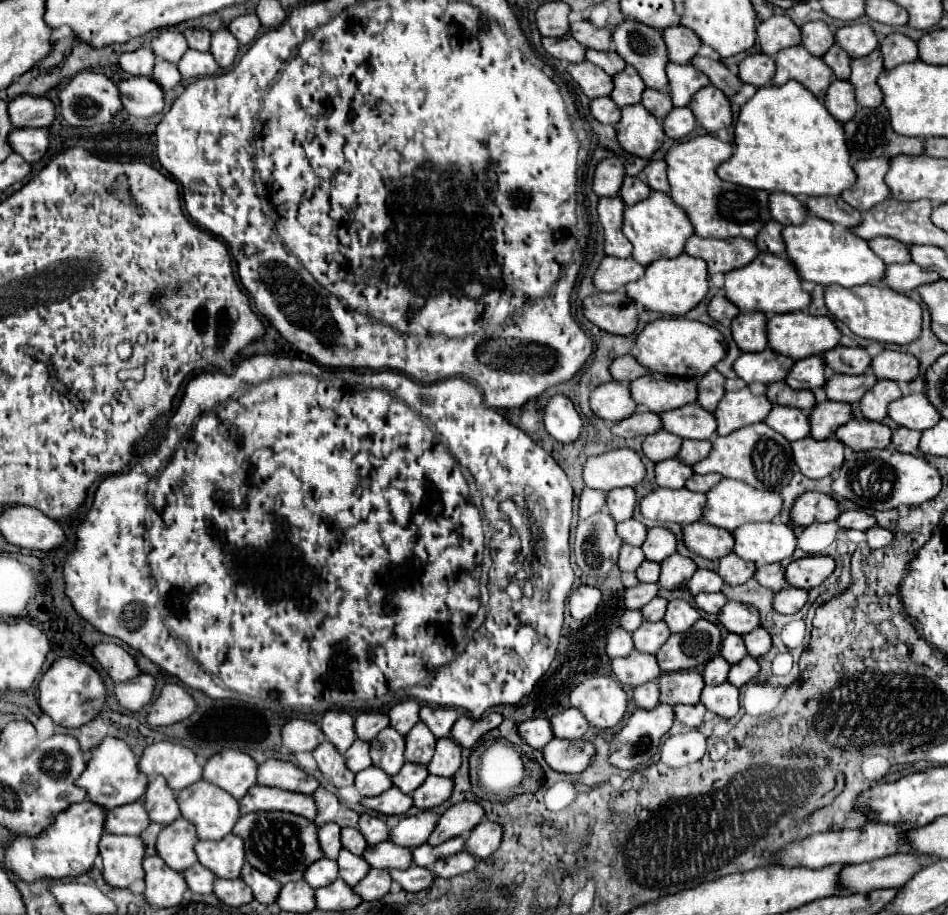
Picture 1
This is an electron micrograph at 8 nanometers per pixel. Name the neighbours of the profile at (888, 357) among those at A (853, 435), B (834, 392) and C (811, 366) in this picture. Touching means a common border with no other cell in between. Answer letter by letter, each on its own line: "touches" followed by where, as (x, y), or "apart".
A: apart
B: touches (873, 374)
C: apart

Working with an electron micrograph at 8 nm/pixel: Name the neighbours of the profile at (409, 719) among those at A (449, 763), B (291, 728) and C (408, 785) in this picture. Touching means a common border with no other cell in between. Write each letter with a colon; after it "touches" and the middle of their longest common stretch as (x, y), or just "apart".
A: apart
B: apart
C: apart

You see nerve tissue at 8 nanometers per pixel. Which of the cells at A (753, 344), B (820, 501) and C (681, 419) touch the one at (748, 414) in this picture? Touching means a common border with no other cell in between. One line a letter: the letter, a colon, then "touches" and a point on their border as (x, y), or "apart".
A: apart
B: apart
C: touches (715, 422)

